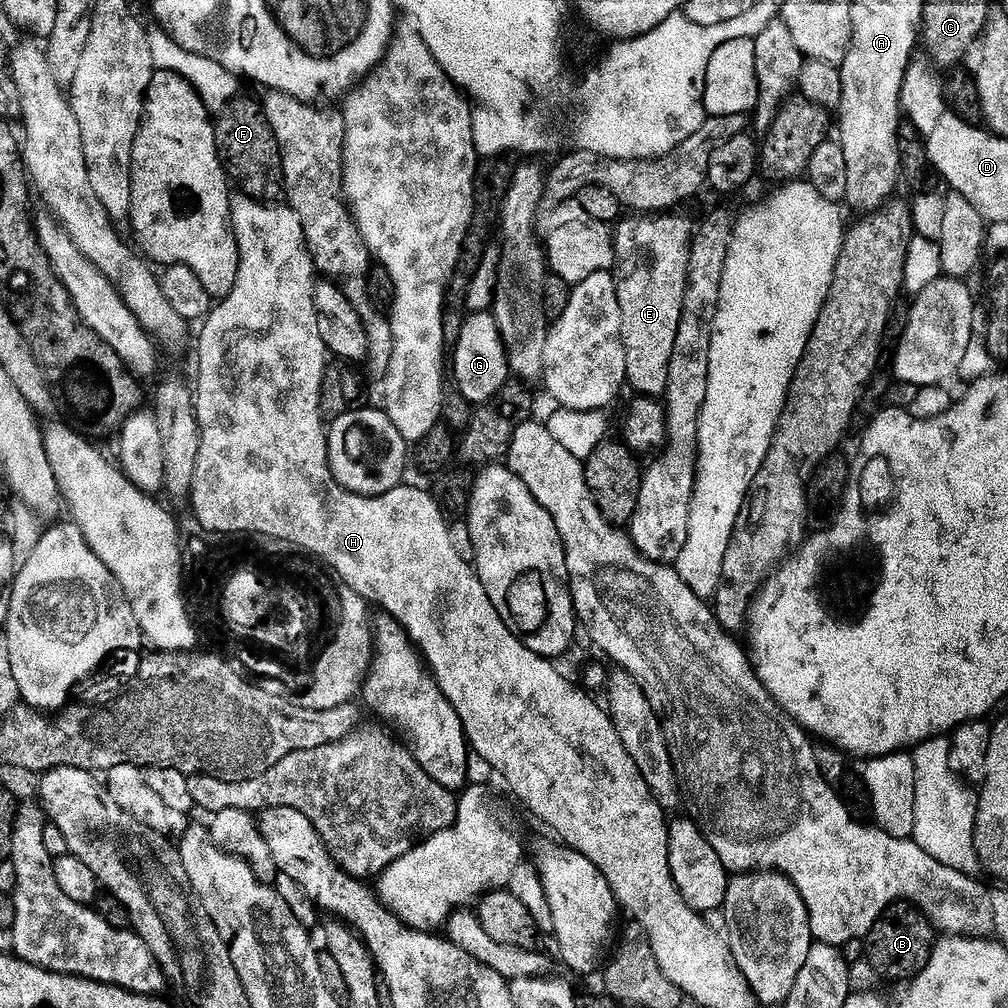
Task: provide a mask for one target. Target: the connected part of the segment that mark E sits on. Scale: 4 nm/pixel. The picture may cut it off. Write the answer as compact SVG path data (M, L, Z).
M628 214L628 217L625 215L615 221L612 233L620 341L624 347L624 379L627 387L633 388L633 393L653 398L659 397L666 386L666 366L670 362L670 350L674 350L690 247L690 224L688 228L682 217L668 215L672 214Z

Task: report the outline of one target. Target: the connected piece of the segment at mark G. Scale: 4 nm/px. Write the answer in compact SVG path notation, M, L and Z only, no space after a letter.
M469 311L462 322L458 340L450 348L450 380L460 391L459 399L469 400L470 405L477 406L497 395L505 387L504 379L509 376L508 354L491 311Z

